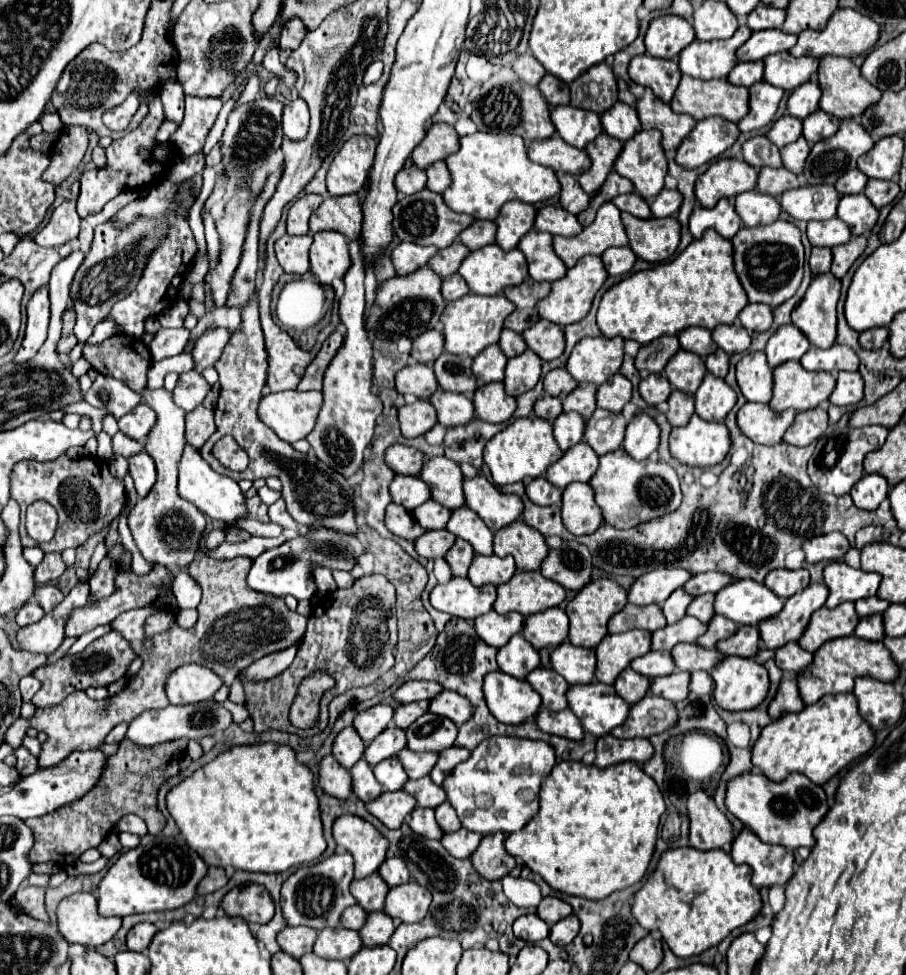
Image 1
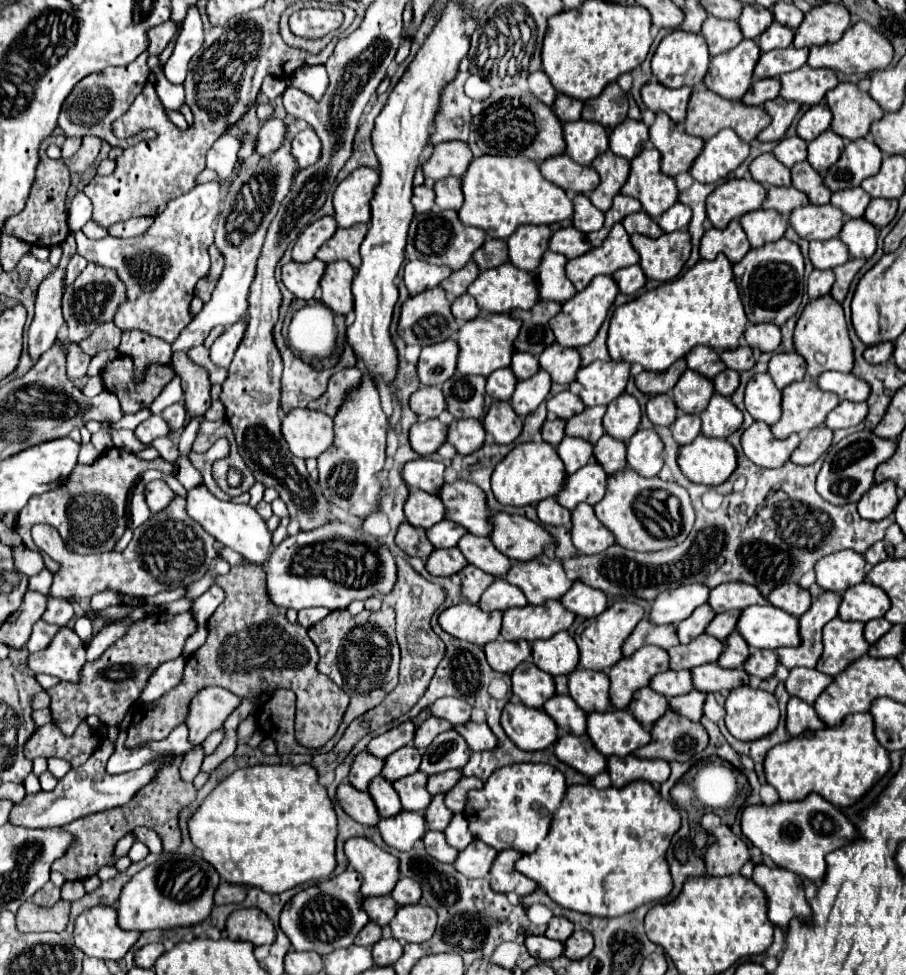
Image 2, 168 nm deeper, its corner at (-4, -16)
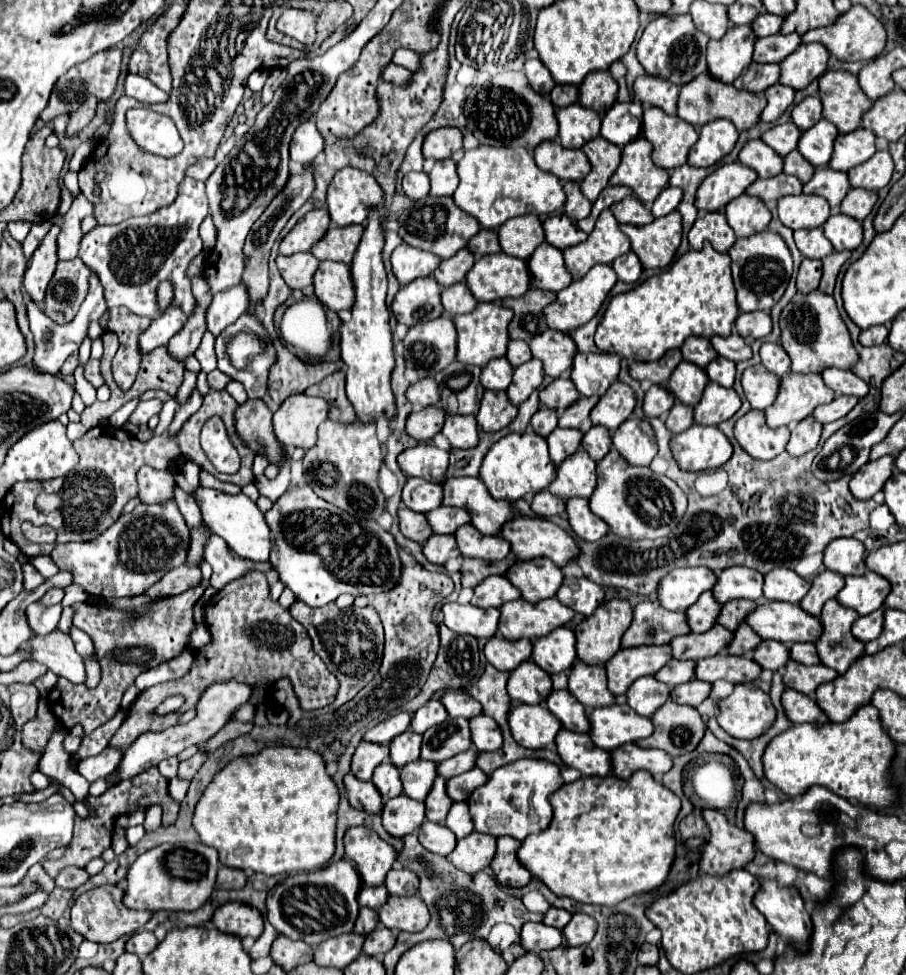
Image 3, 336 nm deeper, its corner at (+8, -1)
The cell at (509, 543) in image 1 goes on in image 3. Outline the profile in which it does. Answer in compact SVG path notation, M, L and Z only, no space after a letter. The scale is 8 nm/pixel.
M544 557L532 561L516 561L516 565L506 573L506 577L522 591L522 597L530 603L556 597L564 581L560 567L556 567Z

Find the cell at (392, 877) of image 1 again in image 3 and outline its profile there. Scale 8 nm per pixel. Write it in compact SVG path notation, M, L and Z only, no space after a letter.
M392 869L388 875L386 875L386 881L384 881L386 889L390 895L414 895L418 891L418 877L416 873L408 871L408 869Z

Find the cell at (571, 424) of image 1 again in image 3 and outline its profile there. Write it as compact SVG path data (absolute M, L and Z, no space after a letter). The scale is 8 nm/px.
M554 429L548 435L548 447L550 447L550 459L560 465L566 457L578 451L582 441L582 433L576 429Z

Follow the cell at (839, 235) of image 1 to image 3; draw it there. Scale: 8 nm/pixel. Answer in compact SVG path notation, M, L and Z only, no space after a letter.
M820 227L796 231L794 241L796 241L796 247L800 249L802 257L808 257L808 259L824 259L828 253L834 251L832 243L824 237Z

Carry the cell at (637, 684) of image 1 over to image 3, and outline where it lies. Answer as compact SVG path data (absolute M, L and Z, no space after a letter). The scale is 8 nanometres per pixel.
M640 677L632 683L632 687L626 693L626 703L640 713L642 717L650 717L668 701L670 687L660 683L654 677Z

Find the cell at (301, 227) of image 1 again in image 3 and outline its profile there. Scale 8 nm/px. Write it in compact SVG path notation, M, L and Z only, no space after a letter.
M314 209L304 215L294 229L282 239L280 255L294 255L300 251L310 251L310 247L324 237L324 231L330 229L330 217L326 209Z

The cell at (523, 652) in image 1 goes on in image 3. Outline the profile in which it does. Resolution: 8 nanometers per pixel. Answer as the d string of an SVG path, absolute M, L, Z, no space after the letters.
M526 661L512 671L508 679L508 693L512 701L526 705L540 705L546 701L548 691L552 691L550 675L544 673L534 661Z

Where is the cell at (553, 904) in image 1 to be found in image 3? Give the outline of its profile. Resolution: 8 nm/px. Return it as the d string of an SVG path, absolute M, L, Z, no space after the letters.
M550 907L550 911L544 915L544 923L546 925L552 925L556 929L564 929L570 921L572 913L568 913L566 909L556 909L556 907Z

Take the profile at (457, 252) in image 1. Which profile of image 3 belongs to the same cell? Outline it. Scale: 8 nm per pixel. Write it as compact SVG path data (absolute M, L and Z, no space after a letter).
M460 249L454 257L442 261L442 265L434 271L434 279L438 281L438 285L442 285L442 289L446 289L454 283L464 281L472 265L474 265L474 255L468 249Z

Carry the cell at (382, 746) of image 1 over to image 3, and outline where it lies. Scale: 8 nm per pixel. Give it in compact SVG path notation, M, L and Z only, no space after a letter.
M404 731L400 737L394 737L390 743L390 761L396 767L404 767L420 757L420 735L414 731Z

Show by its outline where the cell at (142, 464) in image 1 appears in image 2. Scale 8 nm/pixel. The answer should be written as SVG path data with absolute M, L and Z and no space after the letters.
M152 480L152 482L146 484L144 496L146 496L146 504L148 504L150 512L156 514L156 512L164 510L164 508L170 504L170 500L174 498L174 492L168 488L166 482L162 482L162 480Z

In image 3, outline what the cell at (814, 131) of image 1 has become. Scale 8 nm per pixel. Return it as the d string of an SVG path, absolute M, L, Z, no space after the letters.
M822 119L814 127L802 133L798 141L798 151L804 155L806 161L810 161L810 165L826 167L834 153L836 137L838 137L838 129L830 121Z

